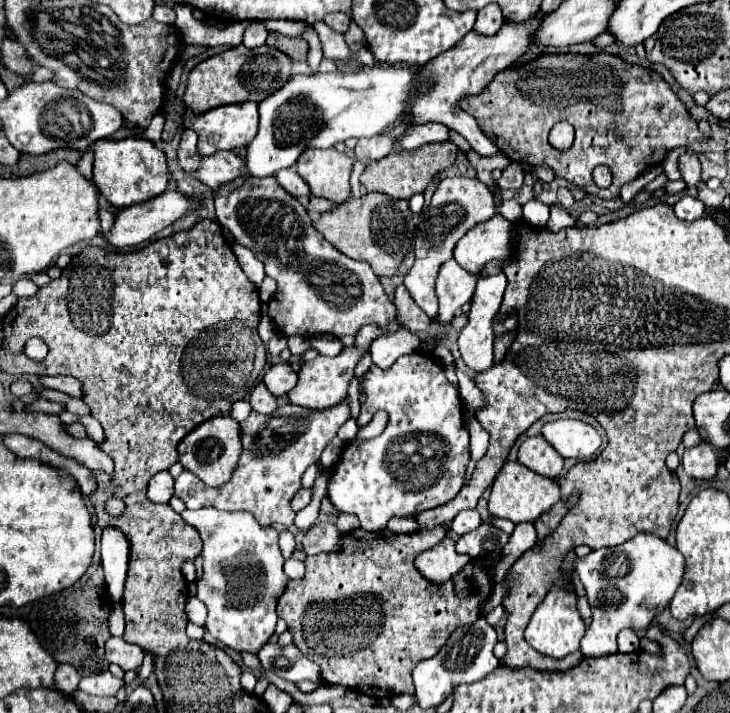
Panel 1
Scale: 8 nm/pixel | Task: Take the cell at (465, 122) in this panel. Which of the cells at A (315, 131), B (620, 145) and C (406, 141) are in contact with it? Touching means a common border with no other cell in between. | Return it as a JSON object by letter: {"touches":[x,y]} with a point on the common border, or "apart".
{"A":{"touches":[418,98]},"B":{"touches":[474,117]},"C":{"touches":[431,121]}}

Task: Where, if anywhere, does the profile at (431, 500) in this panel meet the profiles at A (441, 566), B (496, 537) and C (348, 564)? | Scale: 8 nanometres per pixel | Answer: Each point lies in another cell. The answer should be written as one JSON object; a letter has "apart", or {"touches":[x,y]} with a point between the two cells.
{"A":"apart","B":"apart","C":{"touches":[373,530]}}

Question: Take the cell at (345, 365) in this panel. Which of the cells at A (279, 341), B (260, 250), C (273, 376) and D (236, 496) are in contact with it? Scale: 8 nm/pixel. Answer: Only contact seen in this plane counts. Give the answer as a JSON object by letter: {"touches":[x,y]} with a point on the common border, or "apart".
{"A":"apart","B":{"touches":[371,323]},"C":{"touches":[294,385]},"D":{"touches":[316,409]}}

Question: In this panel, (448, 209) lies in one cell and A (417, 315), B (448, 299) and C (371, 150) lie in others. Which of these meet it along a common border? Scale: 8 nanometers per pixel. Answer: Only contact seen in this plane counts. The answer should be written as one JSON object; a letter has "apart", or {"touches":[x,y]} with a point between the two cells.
{"A":{"touches":[415,301]},"B":{"touches":[435,280]},"C":"apart"}

